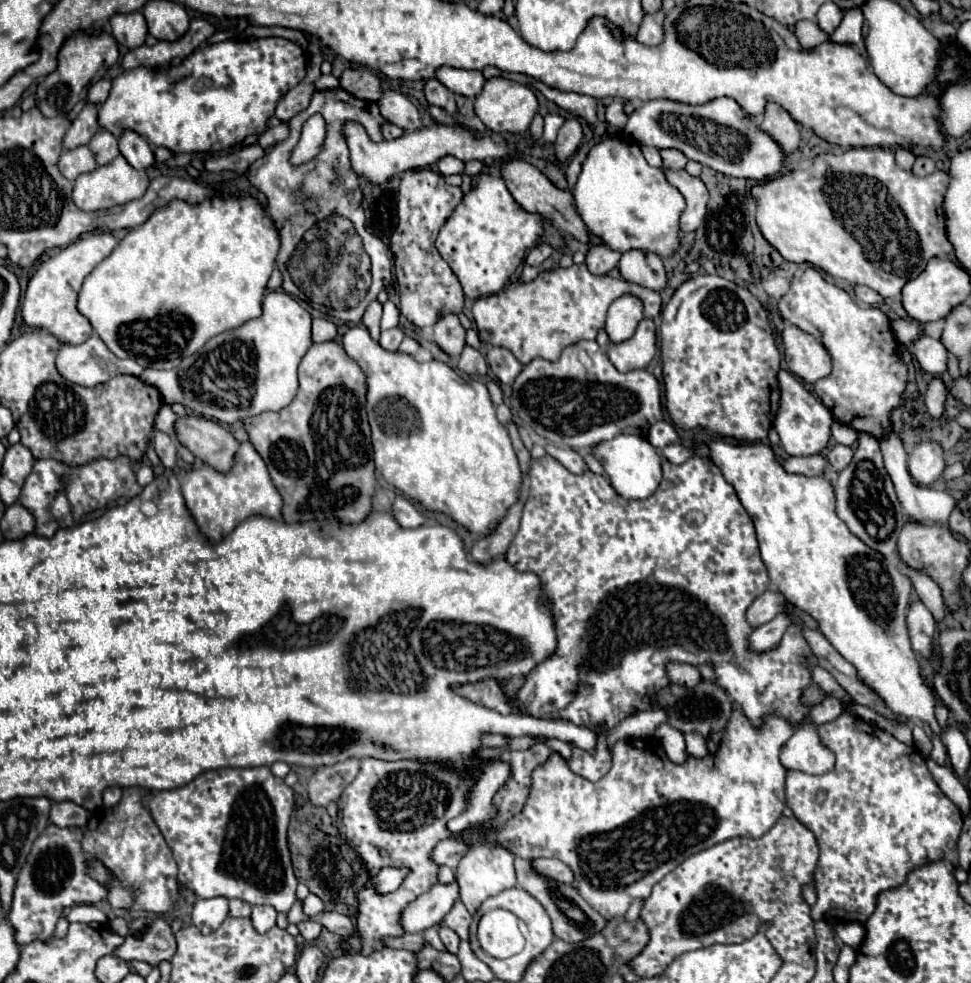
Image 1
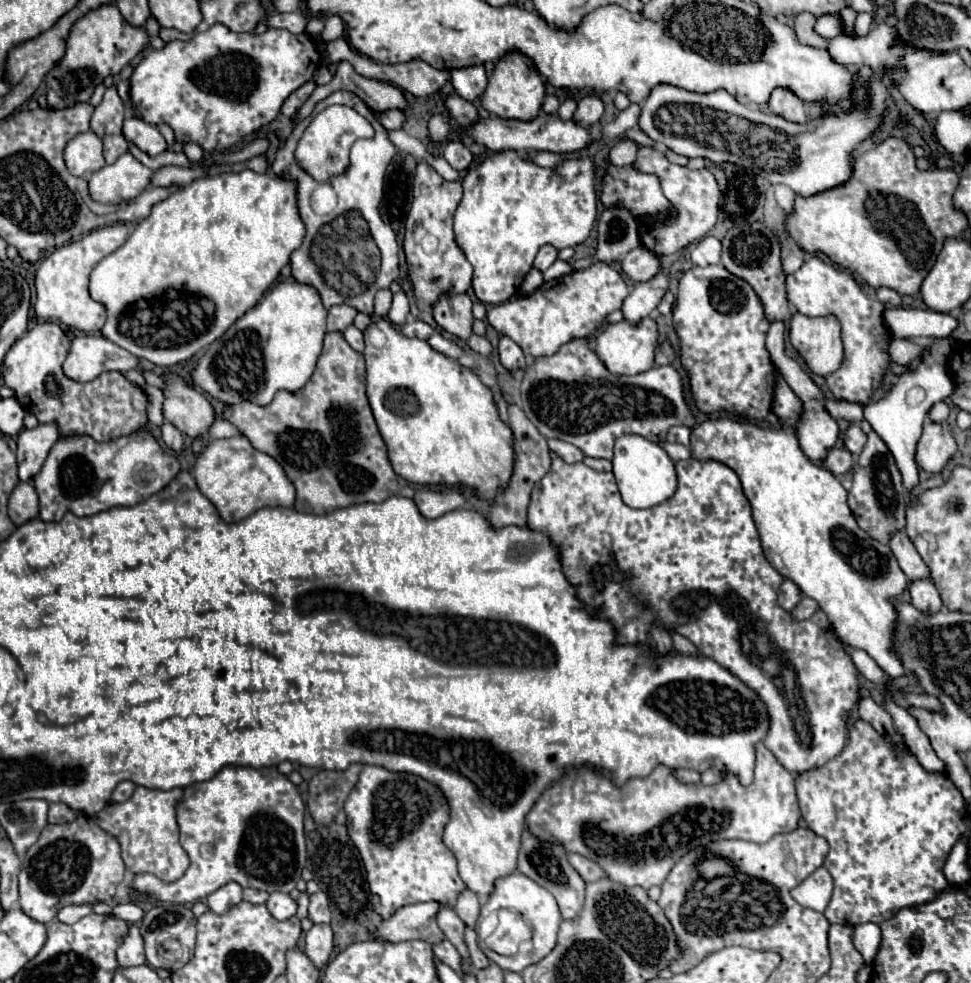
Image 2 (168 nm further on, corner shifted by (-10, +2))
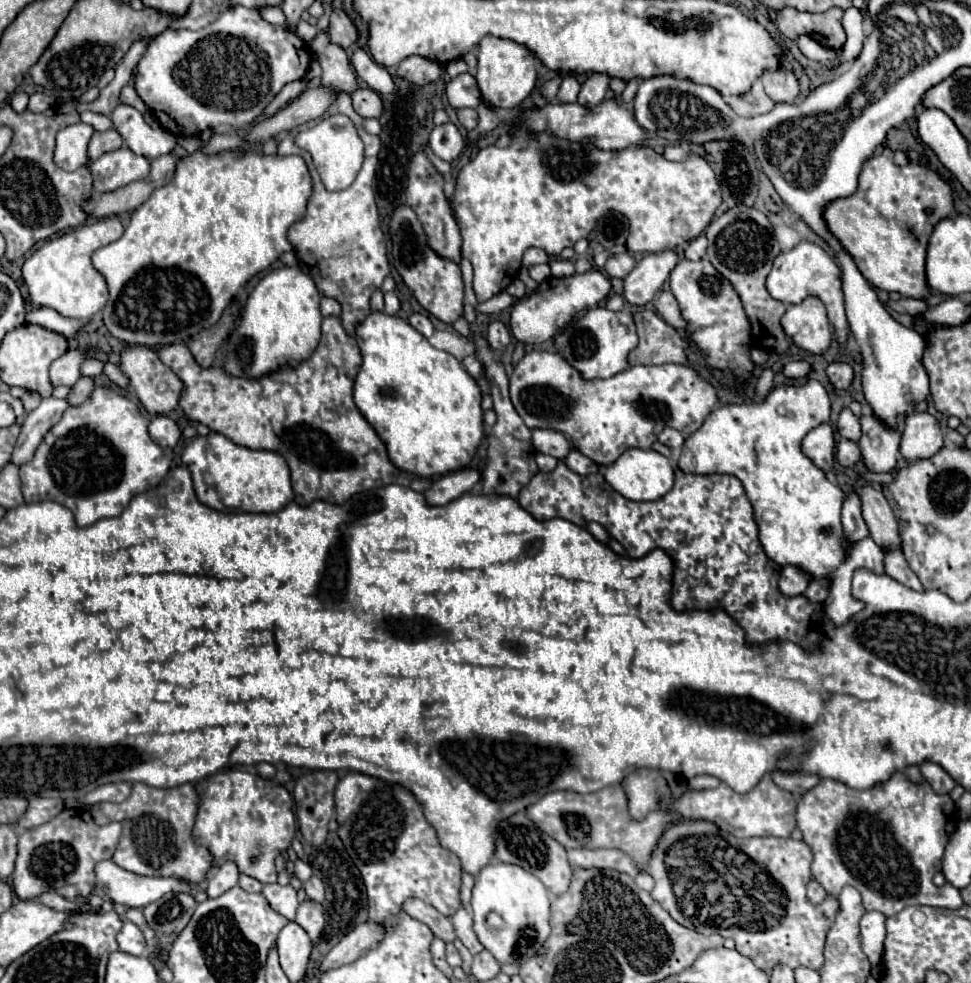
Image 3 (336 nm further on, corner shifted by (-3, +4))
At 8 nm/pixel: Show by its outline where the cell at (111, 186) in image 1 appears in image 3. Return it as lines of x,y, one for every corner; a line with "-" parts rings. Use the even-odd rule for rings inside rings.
123,146
119,150
107,152
89,164
93,176
93,190
105,194
127,186
129,182
143,180
149,174
149,160
135,154
131,148

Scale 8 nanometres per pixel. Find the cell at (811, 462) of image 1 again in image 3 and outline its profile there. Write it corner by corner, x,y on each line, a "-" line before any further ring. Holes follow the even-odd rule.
841,440
839,446
837,446
837,462
843,466
843,468
851,468
859,458
861,458
861,452
859,452
859,446
851,440

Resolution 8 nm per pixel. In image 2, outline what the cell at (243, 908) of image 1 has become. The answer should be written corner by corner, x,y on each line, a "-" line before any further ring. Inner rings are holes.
244,888
244,900
252,904
264,904
268,900
268,892
262,892
256,888

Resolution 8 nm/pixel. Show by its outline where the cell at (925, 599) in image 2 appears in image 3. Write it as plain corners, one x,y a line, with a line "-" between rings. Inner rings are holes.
899,550
885,554
885,574
911,590
923,592
923,584
919,582
917,574
907,566
907,560

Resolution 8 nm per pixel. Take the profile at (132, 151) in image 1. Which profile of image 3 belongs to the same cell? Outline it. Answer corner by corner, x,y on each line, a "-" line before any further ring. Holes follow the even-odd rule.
119,104
113,112
111,112
111,120
115,124
115,130
121,134
121,138
127,142
127,146
139,154
145,156
149,160
163,156
167,152
171,152
177,144
175,136
169,134
163,128
151,128
139,110
135,110
133,106
125,106

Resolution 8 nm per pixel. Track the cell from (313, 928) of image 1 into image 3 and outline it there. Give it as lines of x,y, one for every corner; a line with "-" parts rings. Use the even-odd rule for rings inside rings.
311,876
305,884
305,894
307,894
307,900
311,900
311,902
323,902
323,898
325,898
325,888
323,888
323,882
317,878
317,876

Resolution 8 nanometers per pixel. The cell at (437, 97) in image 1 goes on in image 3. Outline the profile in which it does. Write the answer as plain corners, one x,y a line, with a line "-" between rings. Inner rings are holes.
463,108
463,110
457,110
457,120
461,126
465,126
467,130
473,130
477,126
477,110
473,108

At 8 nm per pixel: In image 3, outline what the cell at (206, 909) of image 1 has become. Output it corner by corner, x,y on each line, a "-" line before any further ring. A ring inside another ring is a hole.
225,862
221,868
217,868
207,884
207,896
209,898
217,898
219,894
231,890
231,886
237,886
239,880
239,872
237,866
233,862

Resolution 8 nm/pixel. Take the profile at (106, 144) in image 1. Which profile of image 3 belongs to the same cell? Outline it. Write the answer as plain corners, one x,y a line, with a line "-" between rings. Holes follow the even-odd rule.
107,130
107,132
95,132
91,142
89,142
89,158
97,160
105,152
119,150
123,146
123,138
119,136
117,130

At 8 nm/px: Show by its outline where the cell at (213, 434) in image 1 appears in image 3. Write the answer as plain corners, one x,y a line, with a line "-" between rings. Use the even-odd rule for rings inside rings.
129,346
121,352
121,366
119,366
131,380
131,388
137,394
137,398
141,400
141,404
145,406
145,410
155,416
155,414
169,414
177,408
177,402
181,398
183,392
183,382
177,378
177,374
173,374
173,370
169,366
165,366
161,362
161,358
157,356
157,352
153,348
147,346
-
165,382
167,390
159,392
159,384

